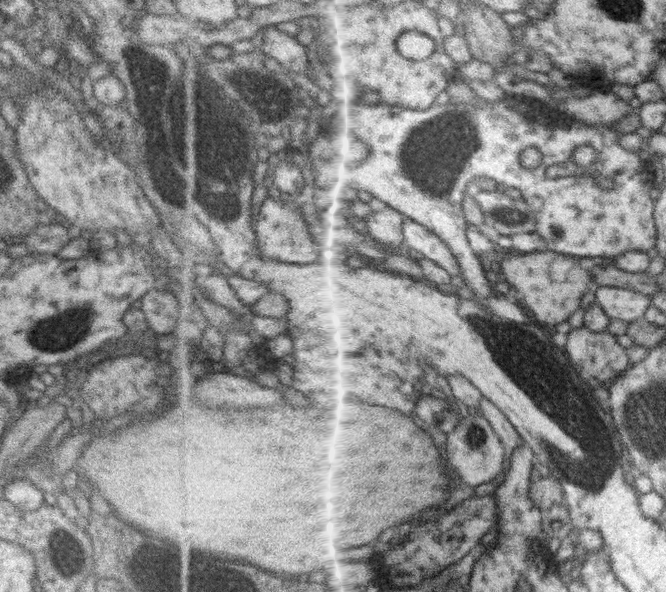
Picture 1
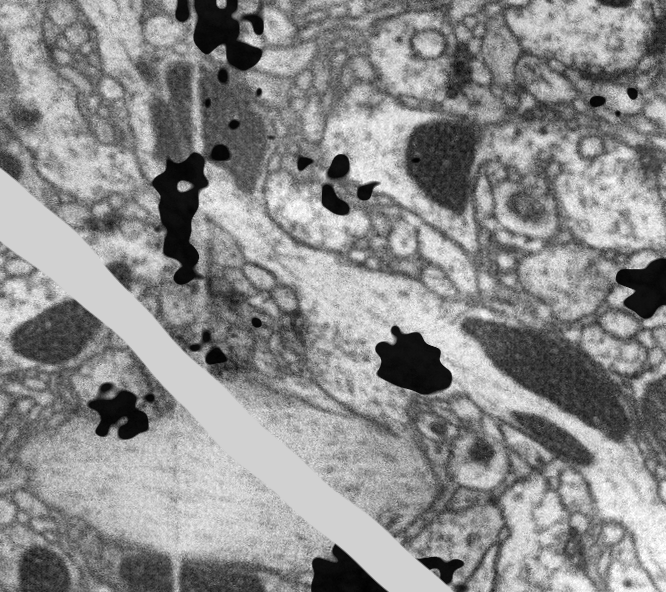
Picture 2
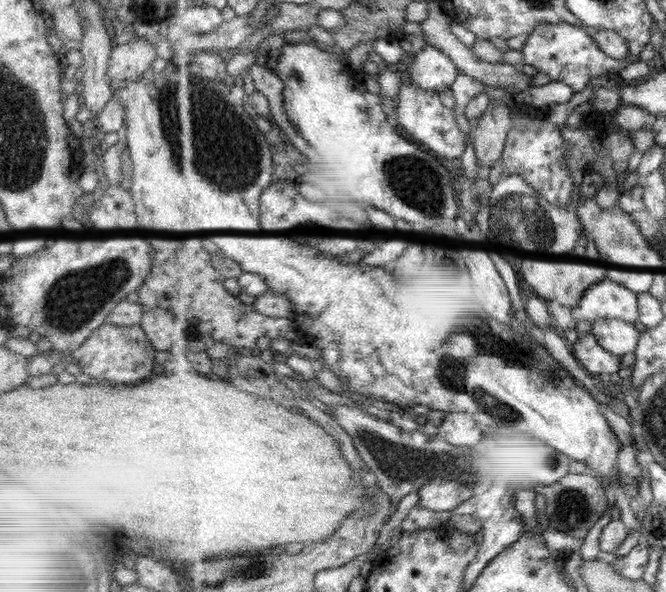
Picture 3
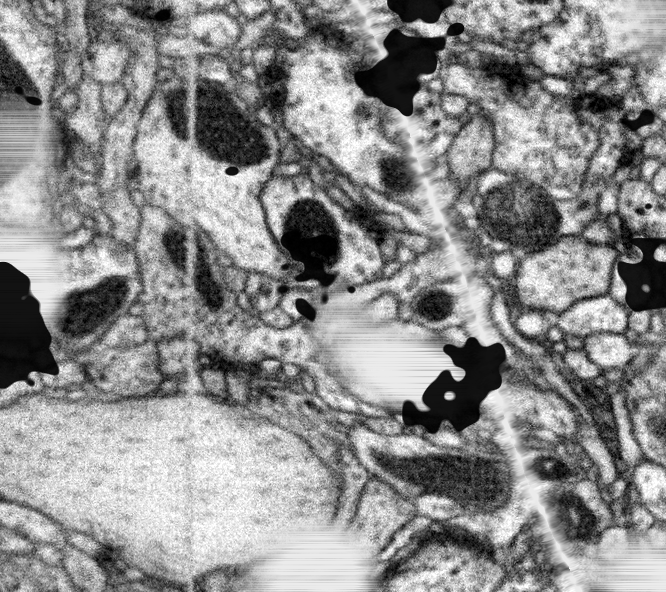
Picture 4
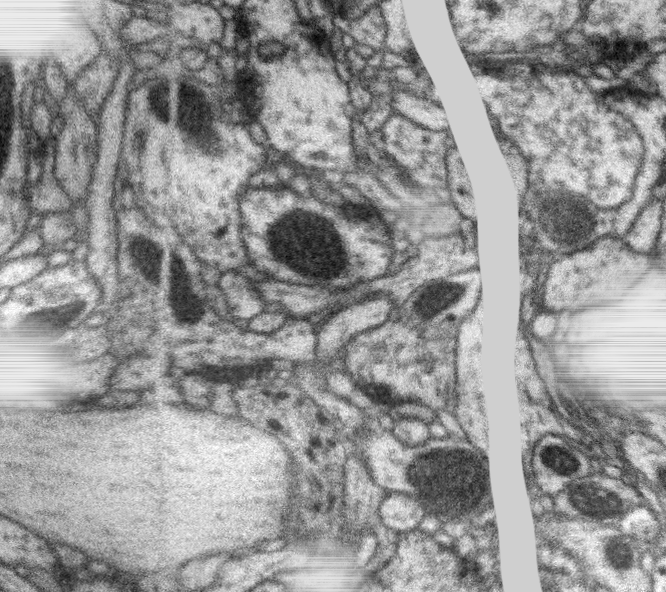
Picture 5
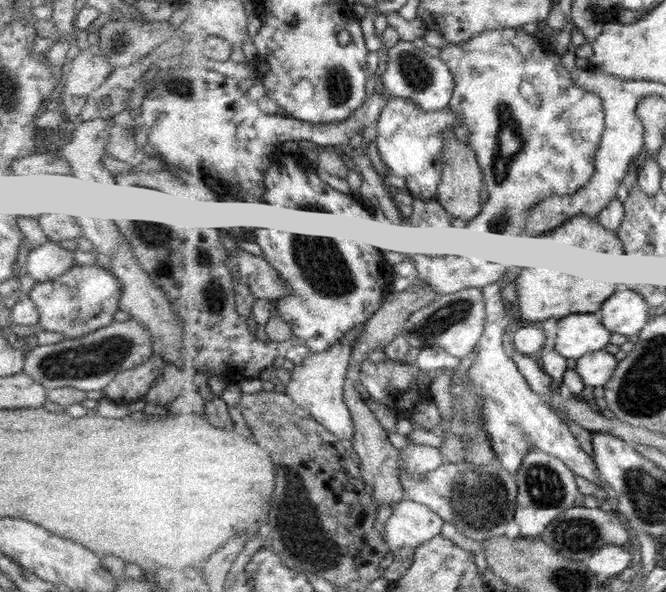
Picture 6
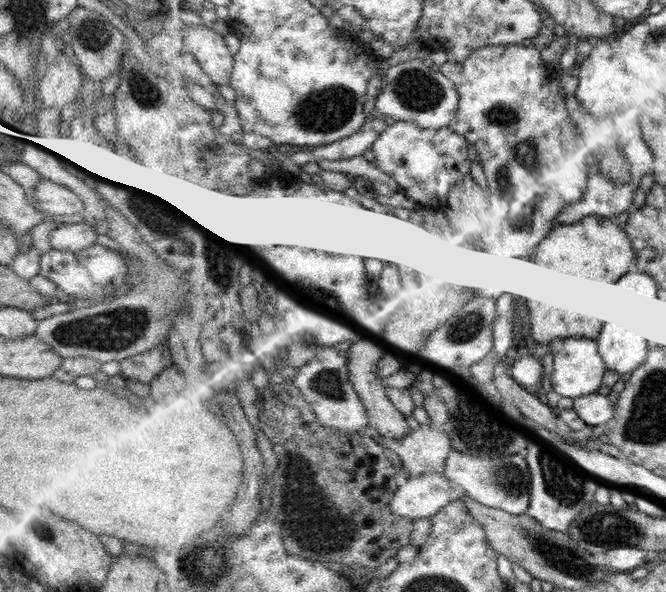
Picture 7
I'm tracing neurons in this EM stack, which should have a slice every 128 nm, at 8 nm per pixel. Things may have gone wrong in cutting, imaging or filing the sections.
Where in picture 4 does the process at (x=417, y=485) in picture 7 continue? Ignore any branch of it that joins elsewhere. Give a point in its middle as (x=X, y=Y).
(x=440, y=508)

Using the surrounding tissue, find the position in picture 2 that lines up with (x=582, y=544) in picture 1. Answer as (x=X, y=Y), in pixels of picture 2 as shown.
(x=603, y=533)

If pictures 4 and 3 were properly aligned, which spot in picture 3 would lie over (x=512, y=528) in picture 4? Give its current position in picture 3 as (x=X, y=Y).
(x=504, y=518)

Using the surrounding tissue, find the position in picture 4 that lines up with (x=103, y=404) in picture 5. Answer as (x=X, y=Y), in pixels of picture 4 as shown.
(x=149, y=394)

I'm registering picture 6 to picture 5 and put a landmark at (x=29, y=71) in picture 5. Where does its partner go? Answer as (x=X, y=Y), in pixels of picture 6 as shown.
(x=50, y=84)

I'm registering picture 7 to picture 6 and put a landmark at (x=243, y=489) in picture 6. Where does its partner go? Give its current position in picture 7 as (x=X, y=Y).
(x=250, y=479)

